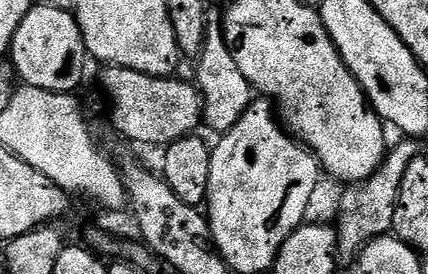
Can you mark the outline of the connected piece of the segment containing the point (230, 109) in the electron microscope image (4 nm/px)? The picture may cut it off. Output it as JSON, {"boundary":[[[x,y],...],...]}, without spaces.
{"boundary":[[[206,23],[205,43],[199,49],[201,61],[197,64],[197,80],[195,87],[201,94],[201,110],[204,127],[209,127],[216,134],[229,132],[243,118],[247,106],[255,99],[253,88],[243,78],[243,70],[239,70],[239,62],[235,62],[233,51],[225,40],[225,33],[220,23]]]}

